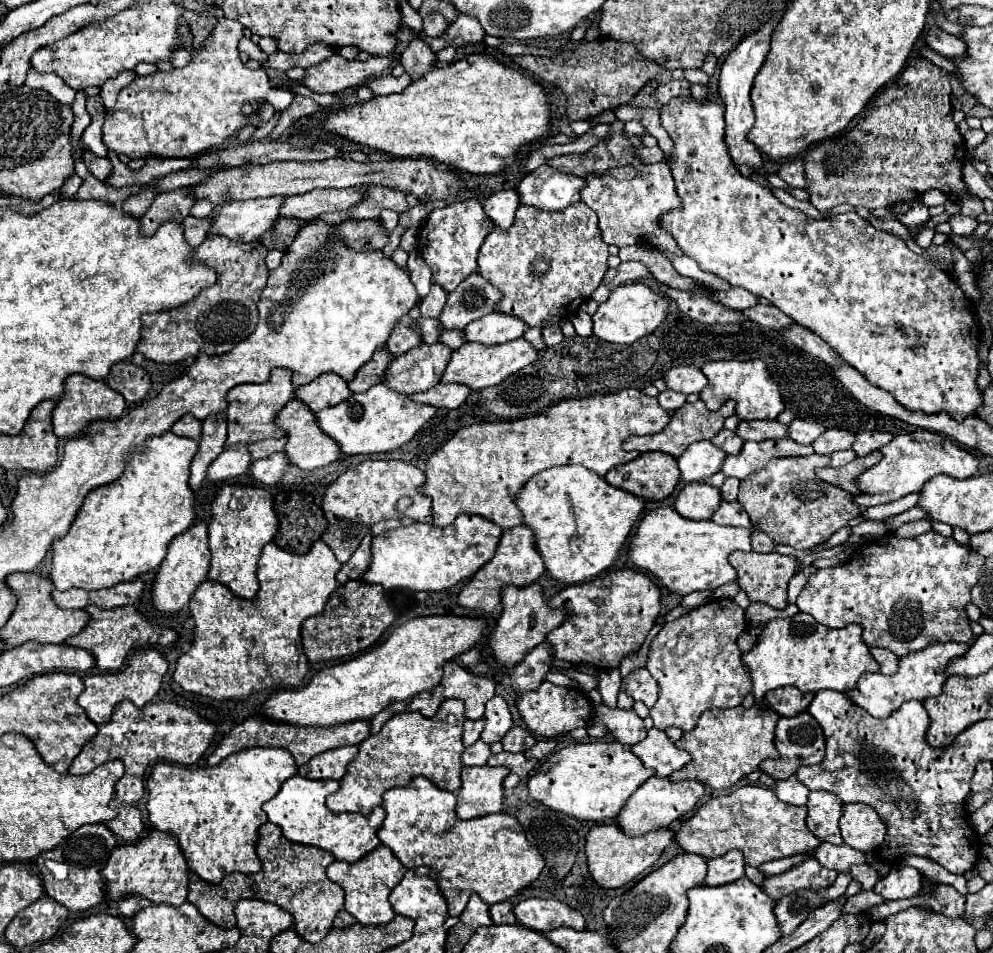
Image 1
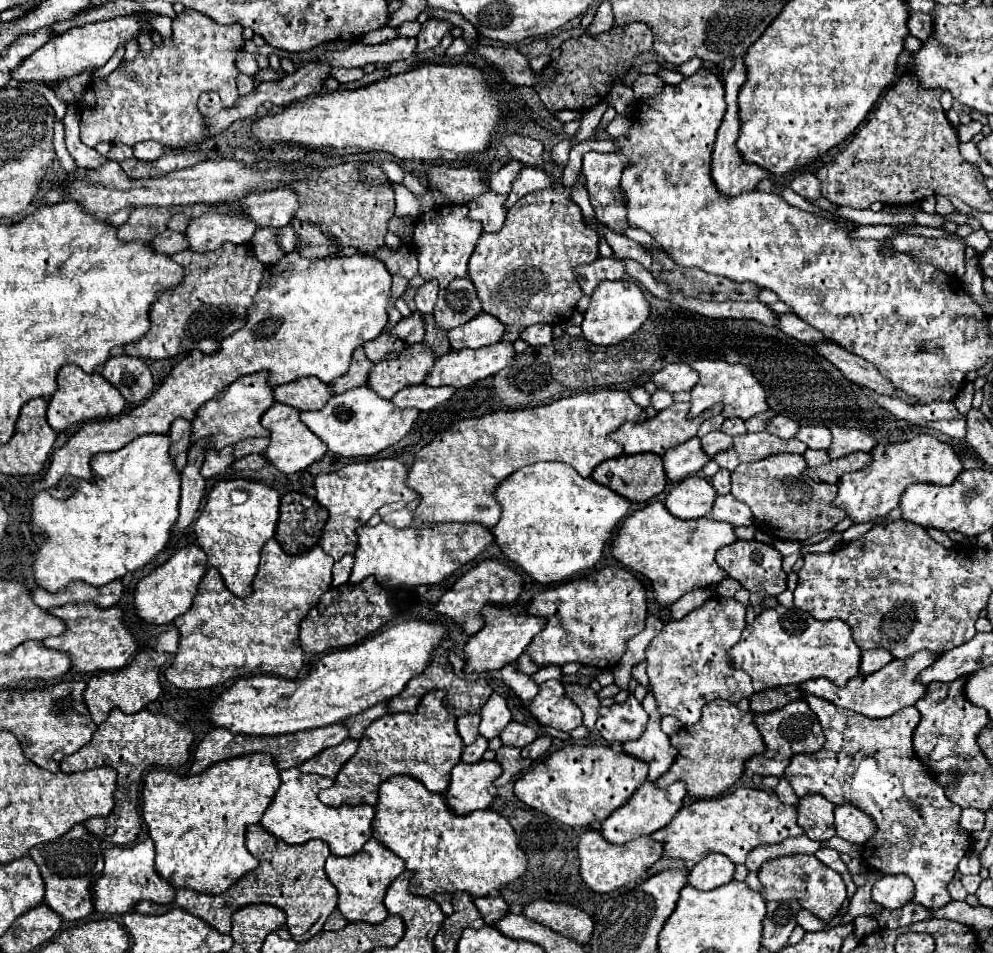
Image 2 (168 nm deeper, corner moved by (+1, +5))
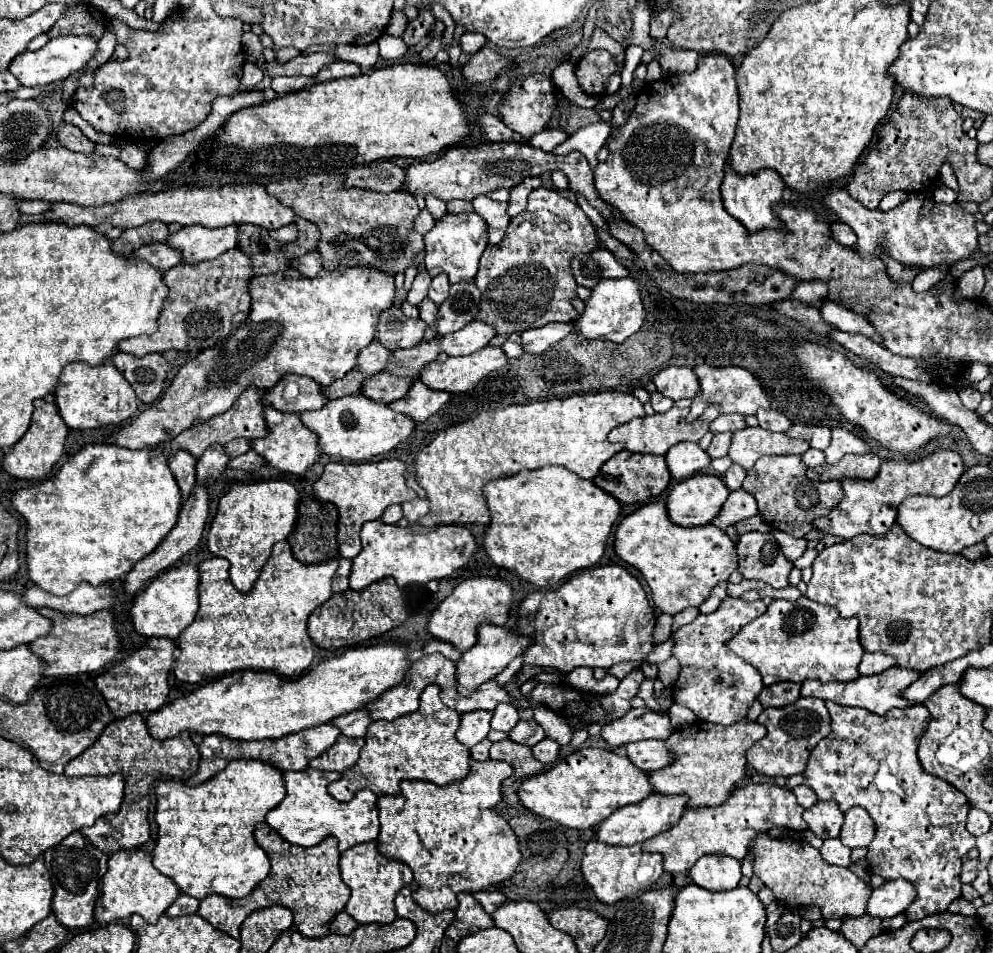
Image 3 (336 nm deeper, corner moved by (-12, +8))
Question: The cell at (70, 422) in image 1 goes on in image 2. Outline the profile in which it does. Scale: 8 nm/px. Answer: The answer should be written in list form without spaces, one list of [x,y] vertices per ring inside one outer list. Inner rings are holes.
[[[64,365],[56,381],[58,381],[58,389],[48,403],[48,423],[54,431],[62,431],[74,423],[116,417],[126,407],[126,399],[100,373],[84,373],[76,365]]]

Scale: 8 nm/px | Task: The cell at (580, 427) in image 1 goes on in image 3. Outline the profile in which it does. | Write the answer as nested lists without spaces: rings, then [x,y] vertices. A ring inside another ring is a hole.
[[[597,392],[597,394],[583,394],[571,398],[553,398],[553,400],[539,400],[521,406],[507,406],[503,410],[481,412],[477,418],[449,426],[447,430],[439,432],[439,436],[425,446],[415,460],[415,478],[421,488],[429,494],[431,510],[427,516],[419,520],[421,526],[433,528],[439,524],[489,524],[491,512],[487,510],[487,500],[483,500],[483,486],[489,480],[513,476],[521,470],[535,470],[551,464],[565,466],[573,470],[577,476],[593,480],[601,466],[621,452],[625,446],[609,442],[609,432],[615,426],[621,426],[637,416],[645,416],[643,404],[633,394],[623,392]]]

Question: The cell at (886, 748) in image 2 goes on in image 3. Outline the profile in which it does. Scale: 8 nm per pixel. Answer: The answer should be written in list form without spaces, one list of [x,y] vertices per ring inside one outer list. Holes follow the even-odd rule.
[[[831,700],[825,702],[831,714],[833,732],[823,738],[811,752],[807,768],[803,772],[805,786],[809,786],[819,800],[835,800],[842,812],[854,806],[861,806],[875,820],[877,834],[867,846],[869,872],[879,874],[885,880],[905,878],[915,884],[917,900],[907,908],[909,920],[921,920],[929,914],[945,912],[947,906],[961,896],[961,858],[975,848],[975,836],[967,832],[965,822],[971,810],[967,798],[949,782],[927,774],[917,758],[919,738],[929,722],[929,710],[925,706],[909,706],[903,710],[889,710],[887,714],[871,714],[863,708],[845,708]]]

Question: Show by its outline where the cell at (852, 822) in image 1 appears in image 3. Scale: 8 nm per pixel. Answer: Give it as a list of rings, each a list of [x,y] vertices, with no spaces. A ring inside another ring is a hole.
[[[855,806],[845,812],[845,822],[839,838],[849,848],[869,846],[869,842],[875,838],[875,822],[869,818],[865,808]]]

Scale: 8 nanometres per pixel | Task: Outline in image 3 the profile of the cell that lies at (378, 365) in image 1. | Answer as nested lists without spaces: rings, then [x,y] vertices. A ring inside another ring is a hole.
[[[355,368],[355,370],[351,370],[345,378],[335,380],[335,382],[333,382],[331,386],[327,386],[323,392],[327,394],[327,398],[343,398],[343,396],[349,396],[349,394],[359,394],[365,378],[367,378],[367,376],[365,376],[359,368]]]

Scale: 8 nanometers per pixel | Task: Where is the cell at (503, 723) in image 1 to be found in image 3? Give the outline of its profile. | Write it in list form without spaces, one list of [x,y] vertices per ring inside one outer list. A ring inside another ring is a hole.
[[[501,702],[501,704],[493,710],[493,718],[491,718],[491,728],[493,728],[493,730],[509,732],[517,722],[519,722],[519,712],[517,712],[517,708],[515,708],[513,704]]]

